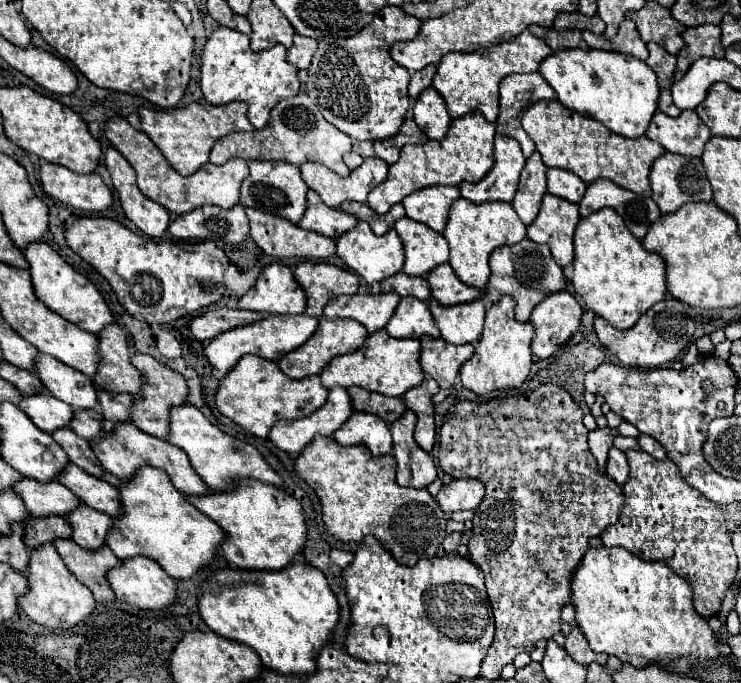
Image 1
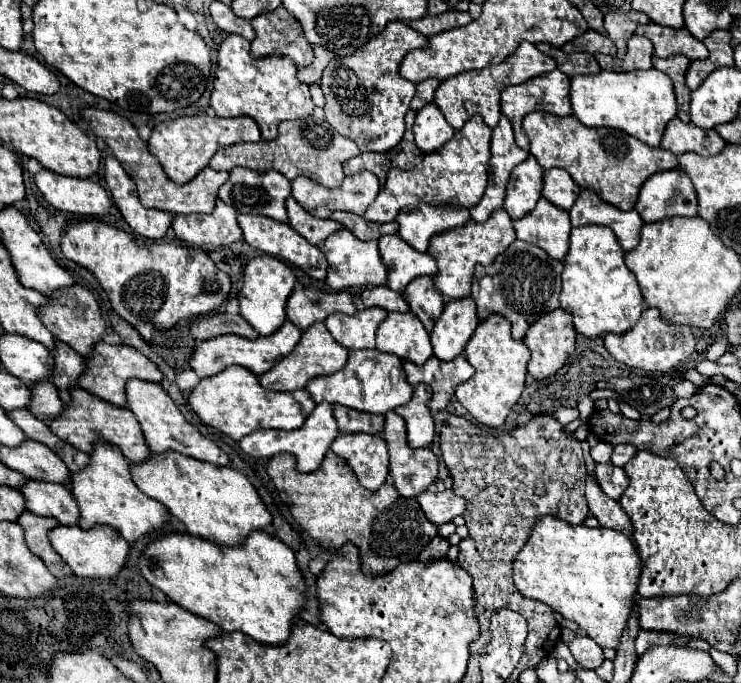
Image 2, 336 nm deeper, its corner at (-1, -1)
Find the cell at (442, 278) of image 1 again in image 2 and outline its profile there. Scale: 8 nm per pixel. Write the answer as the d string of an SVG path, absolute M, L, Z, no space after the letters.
M417 277L403 289L403 293L405 293L405 301L409 301L411 313L419 317L419 321L427 331L431 331L445 305L445 299L433 287L433 279Z

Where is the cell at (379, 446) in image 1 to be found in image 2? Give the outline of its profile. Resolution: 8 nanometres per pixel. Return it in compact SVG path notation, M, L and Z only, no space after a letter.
M341 433L331 451L351 467L361 487L369 491L377 491L389 477L389 455L381 435Z

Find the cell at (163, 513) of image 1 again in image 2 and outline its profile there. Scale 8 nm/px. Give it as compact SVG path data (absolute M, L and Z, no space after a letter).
M95 441L91 461L85 469L71 473L71 493L79 505L79 527L89 529L97 523L115 527L127 541L137 541L139 537L151 533L167 521L169 511L155 499L147 497L137 489L129 475L129 461L123 457L121 449L107 441Z

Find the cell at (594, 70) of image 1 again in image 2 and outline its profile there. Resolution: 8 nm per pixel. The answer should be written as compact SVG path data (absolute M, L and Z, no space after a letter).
M601 71L597 75L577 75L571 79L573 115L587 127L621 129L639 141L659 147L667 123L677 115L677 101L671 79L657 71Z

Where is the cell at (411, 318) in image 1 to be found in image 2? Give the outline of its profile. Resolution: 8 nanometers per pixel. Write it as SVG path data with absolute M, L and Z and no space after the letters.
M389 313L377 329L377 349L423 365L431 355L429 333L413 313Z

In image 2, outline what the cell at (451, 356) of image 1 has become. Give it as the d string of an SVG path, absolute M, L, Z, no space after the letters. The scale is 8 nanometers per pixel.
M459 355L453 361L437 361L437 357L431 357L423 365L415 365L411 361L403 361L403 371L407 375L409 385L427 383L433 389L433 397L429 399L431 411L443 411L449 403L449 399L455 393L455 387L467 379L473 377L475 369L469 365L469 361Z

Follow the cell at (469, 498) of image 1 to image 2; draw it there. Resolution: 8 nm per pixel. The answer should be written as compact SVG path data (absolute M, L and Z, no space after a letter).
M423 491L417 501L433 525L443 525L465 511L465 501L453 491Z

